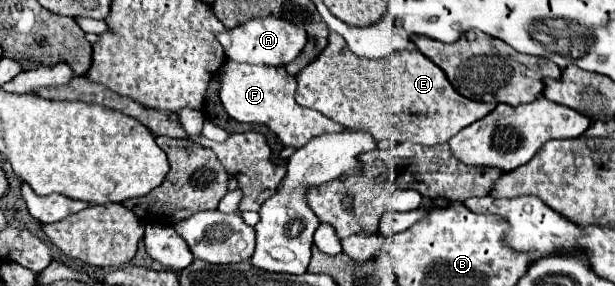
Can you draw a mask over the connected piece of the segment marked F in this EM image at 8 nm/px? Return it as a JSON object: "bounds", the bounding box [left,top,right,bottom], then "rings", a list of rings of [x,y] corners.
{"bounds":[219,61,343,149],"rings":[[[225,61],[223,67],[219,69],[219,81],[221,81],[219,99],[223,101],[223,107],[229,113],[229,117],[239,123],[267,125],[281,139],[281,143],[285,147],[291,145],[291,147],[299,149],[317,135],[343,131],[341,125],[327,119],[319,111],[297,105],[297,101],[295,101],[297,81],[295,81],[295,77],[291,77],[285,71],[285,67],[265,67],[265,65],[247,65],[247,63]]]}

